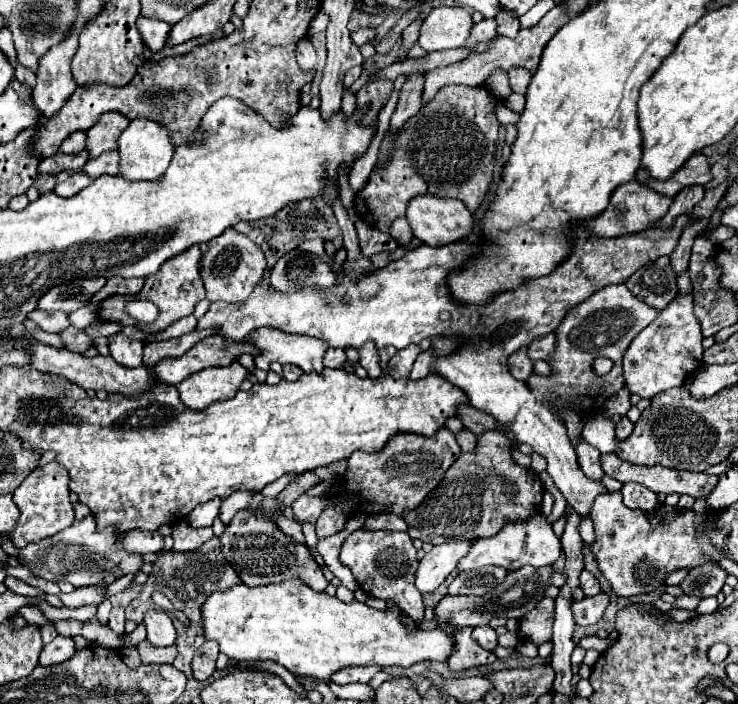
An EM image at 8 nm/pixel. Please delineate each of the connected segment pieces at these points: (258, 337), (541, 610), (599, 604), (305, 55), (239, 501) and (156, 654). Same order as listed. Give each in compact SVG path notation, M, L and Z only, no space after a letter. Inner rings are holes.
M269 327L253 331L251 337L251 343L261 351L261 355L255 357L255 365L259 369L267 371L273 361L279 361L281 365L297 365L305 373L311 373L311 369L321 373L325 369L323 357L329 345L321 339L313 339L307 335L289 335Z
M543 597L531 611L521 615L519 637L539 647L551 641L551 625L553 625L553 599Z
M599 593L595 597L585 597L581 601L573 601L573 617L577 625L593 625L603 617L603 611L609 603L609 595Z
M303 37L299 43L297 43L297 63L301 67L301 71L305 73L313 73L315 71L315 65L317 65L317 55L315 55L315 49L311 45L311 41L307 37Z
M239 491L239 493L229 495L229 497L225 499L225 503L221 505L219 519L221 519L225 525L229 525L229 521L233 519L233 515L235 515L237 511L245 509L245 507L251 503L253 497L255 497L255 493L251 493L251 491Z
M143 641L137 649L139 649L141 661L145 665L149 665L149 663L171 663L177 655L175 645L171 645L171 647L151 647L149 641Z

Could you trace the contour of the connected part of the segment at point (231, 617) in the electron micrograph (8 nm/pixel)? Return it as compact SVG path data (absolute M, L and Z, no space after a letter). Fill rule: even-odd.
M293 579L293 581L283 581L283 583L267 585L267 587L247 587L241 583L225 591L215 591L201 605L201 627L203 627L205 639L217 641L221 647L221 653L235 659L237 663L239 661L245 661L245 663L273 661L273 663L283 665L293 675L307 677L307 679L329 681L331 675L343 667L361 665L409 667L419 661L431 661L431 659L445 661L451 655L453 637L445 635L441 629L433 629L433 631L415 629L413 633L409 633L401 625L399 613L401 611L397 607L377 611L359 601L343 603L337 597L329 597L327 593L311 591L311 587L307 587L299 579Z

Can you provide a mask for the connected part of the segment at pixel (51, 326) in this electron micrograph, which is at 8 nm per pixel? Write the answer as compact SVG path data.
M35 309L35 311L29 313L27 317L33 319L33 321L35 321L43 331L47 331L47 333L59 333L59 331L63 331L65 327L69 327L69 319L67 319L67 315L61 313L61 311L47 313L47 311Z

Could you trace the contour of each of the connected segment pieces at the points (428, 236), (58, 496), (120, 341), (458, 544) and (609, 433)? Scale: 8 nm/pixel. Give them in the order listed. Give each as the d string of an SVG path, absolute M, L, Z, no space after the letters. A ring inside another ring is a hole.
M433 195L413 197L413 201L407 207L405 217L413 229L413 235L421 243L427 243L431 247L441 247L453 241L461 241L473 231L473 215L459 199L443 199L443 197L433 197Z
M47 463L43 467L37 467L25 477L25 481L13 493L13 501L21 511L17 529L11 535L7 535L13 541L13 545L25 547L31 541L39 541L39 539L51 537L57 531L67 529L73 523L75 513L69 501L67 483L69 483L69 473L59 463Z
M117 335L109 343L111 357L121 363L123 367L139 367L141 357L143 357L143 343L137 339L129 339L125 335Z
M467 539L449 541L443 545L435 545L429 553L425 553L425 557L421 559L417 567L417 575L415 575L417 589L421 593L435 591L451 575L451 571L465 557L471 545L473 541L467 541Z
M601 413L591 417L583 427L583 441L599 449L599 453L617 453L619 439L615 437L615 425Z

